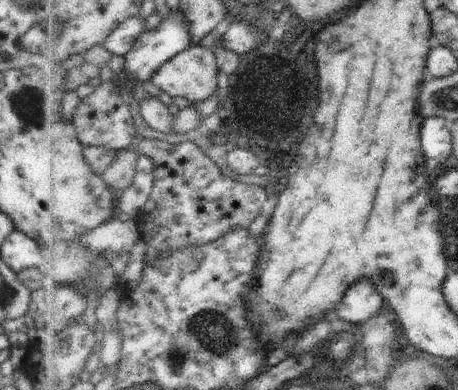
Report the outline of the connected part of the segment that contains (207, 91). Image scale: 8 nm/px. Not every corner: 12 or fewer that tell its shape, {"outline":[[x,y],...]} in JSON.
{"outline":[[192,45],[153,83],[193,104],[219,91],[217,54]]}

